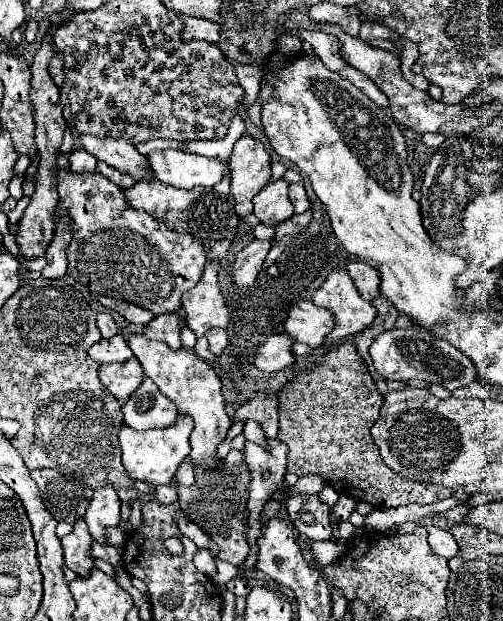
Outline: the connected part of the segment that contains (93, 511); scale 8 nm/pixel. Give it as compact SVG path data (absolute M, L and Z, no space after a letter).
M105 486L93 492L93 498L87 506L83 520L87 522L89 532L95 542L107 544L105 530L109 526L119 524L119 506L121 506L121 500L117 498L117 492L111 486Z

